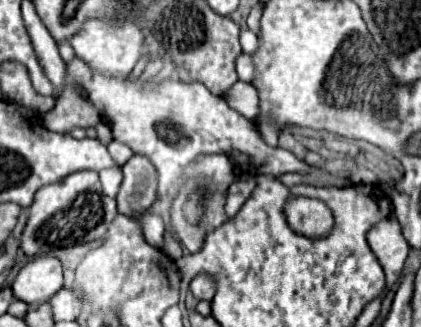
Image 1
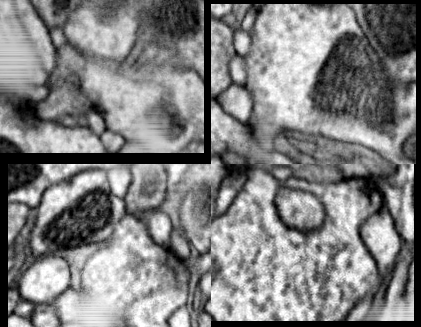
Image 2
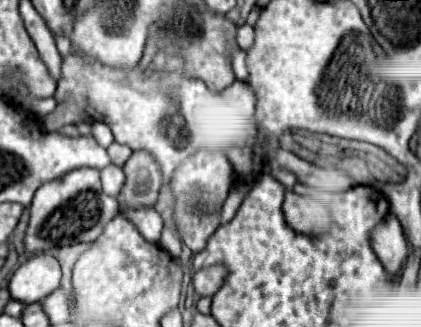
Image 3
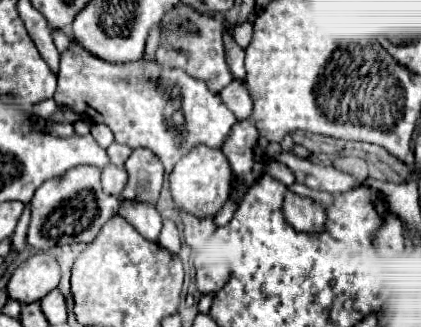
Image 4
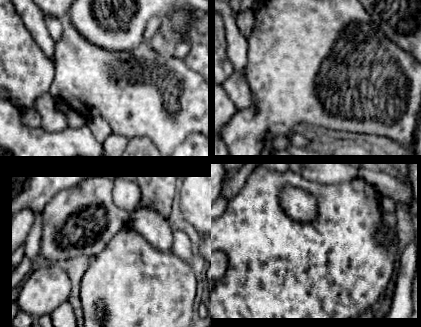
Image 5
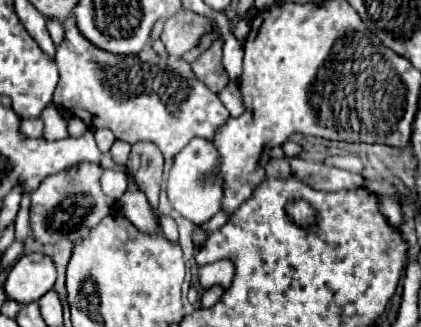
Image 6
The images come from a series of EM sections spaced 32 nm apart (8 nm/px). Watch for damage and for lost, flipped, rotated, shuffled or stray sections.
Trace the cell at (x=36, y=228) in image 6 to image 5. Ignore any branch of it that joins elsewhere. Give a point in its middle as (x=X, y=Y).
(x=81, y=221)

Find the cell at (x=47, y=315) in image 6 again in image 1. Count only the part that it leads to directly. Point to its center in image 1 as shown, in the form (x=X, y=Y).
(x=67, y=305)

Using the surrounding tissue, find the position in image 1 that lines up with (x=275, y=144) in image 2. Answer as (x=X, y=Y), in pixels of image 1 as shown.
(x=280, y=141)

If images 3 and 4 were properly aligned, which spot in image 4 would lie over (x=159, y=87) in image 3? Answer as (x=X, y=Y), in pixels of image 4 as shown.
(x=159, y=87)

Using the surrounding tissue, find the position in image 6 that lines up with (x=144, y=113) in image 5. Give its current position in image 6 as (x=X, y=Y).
(x=147, y=121)

